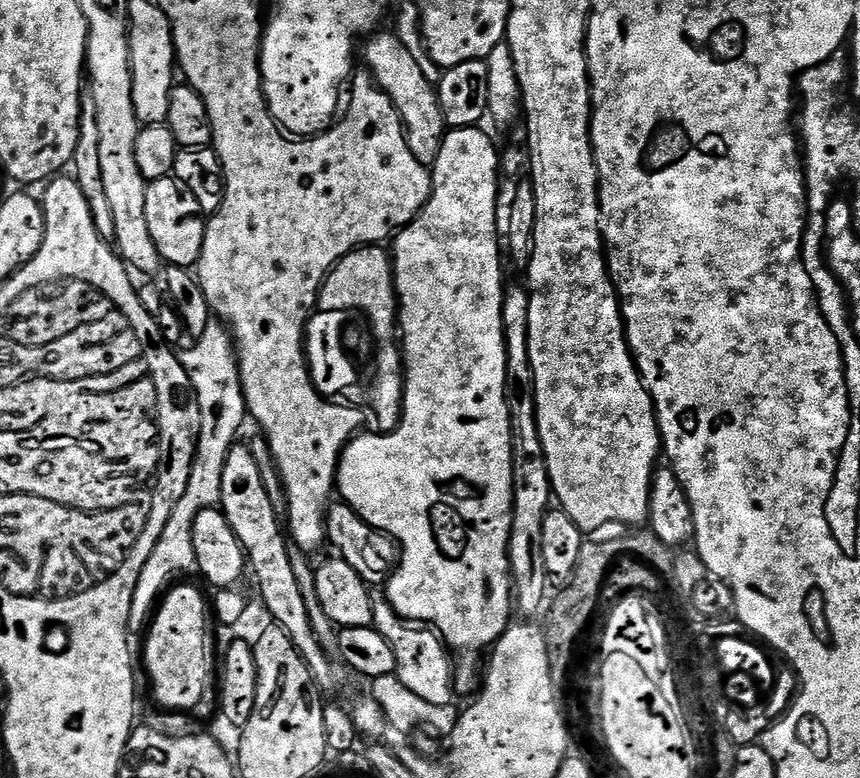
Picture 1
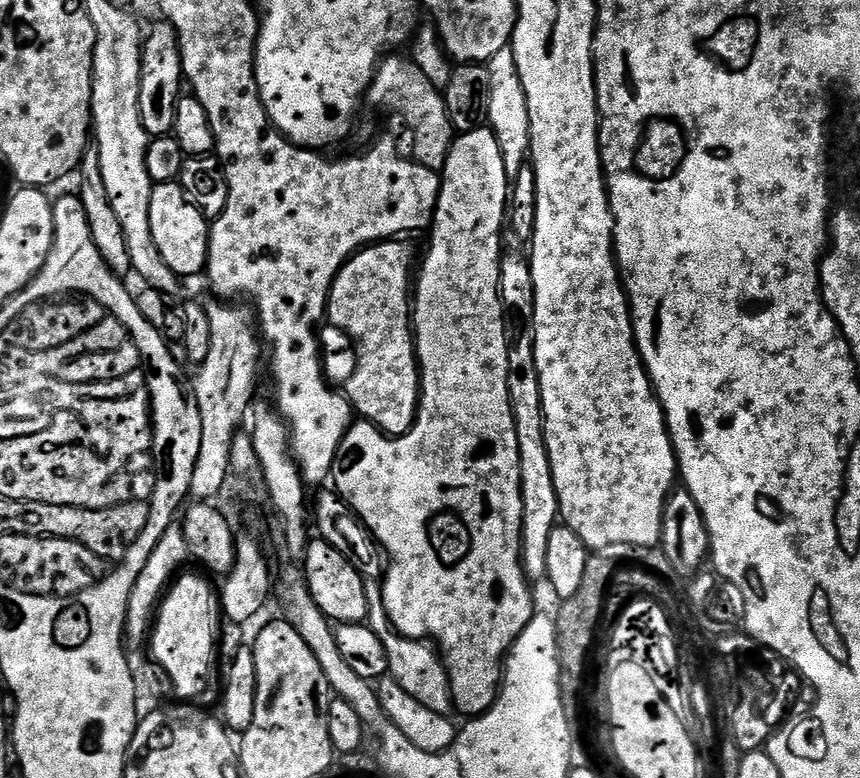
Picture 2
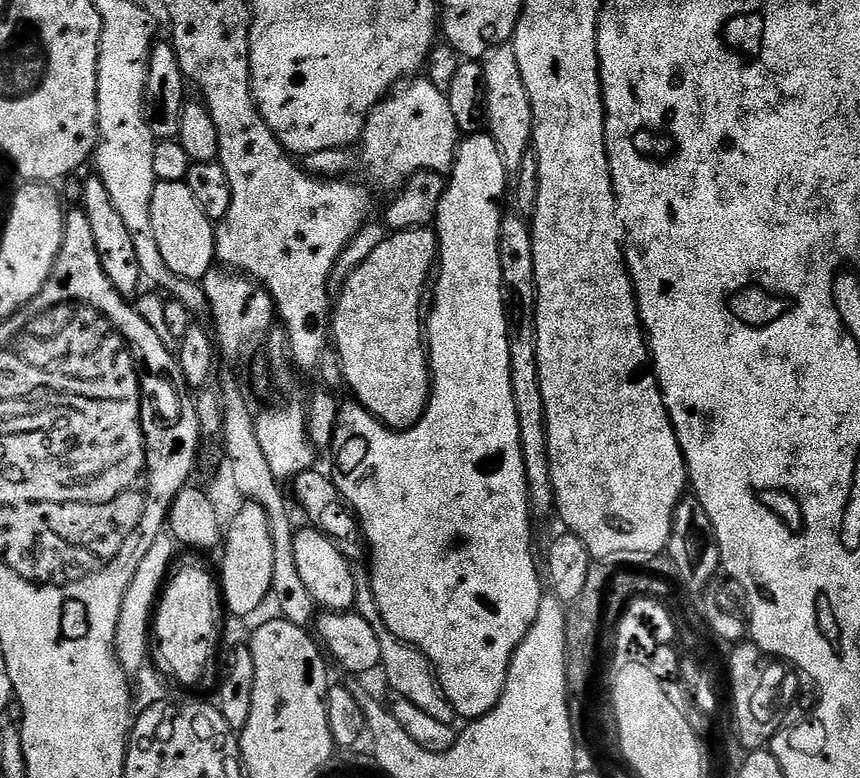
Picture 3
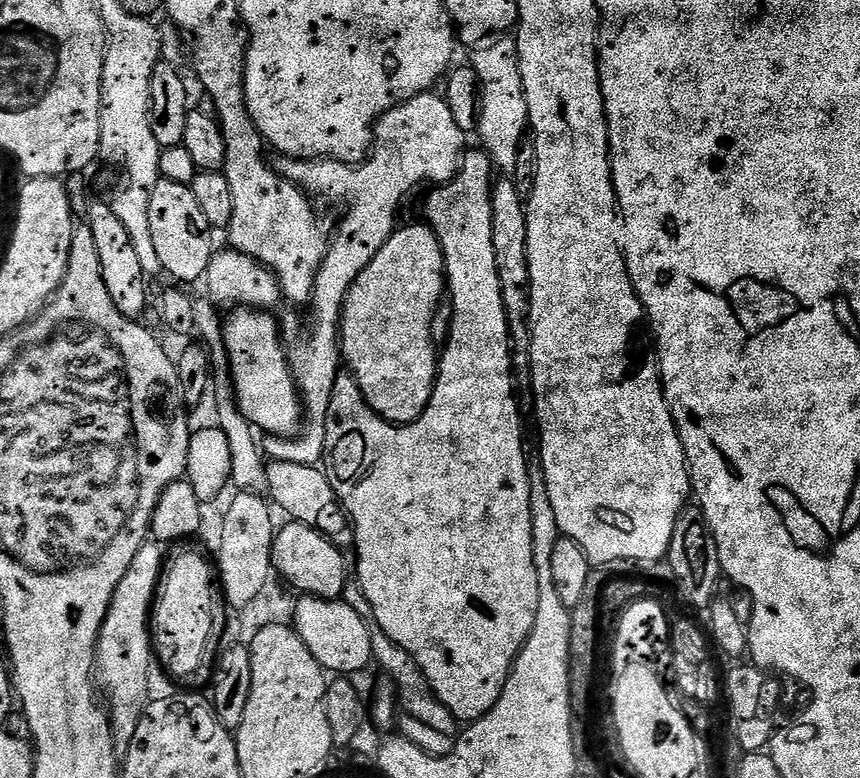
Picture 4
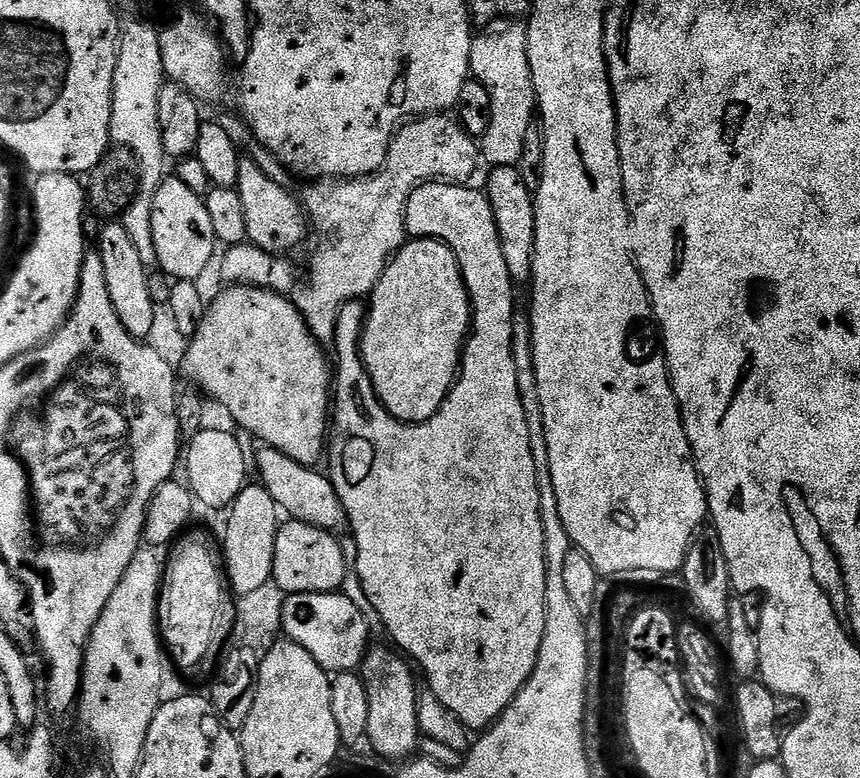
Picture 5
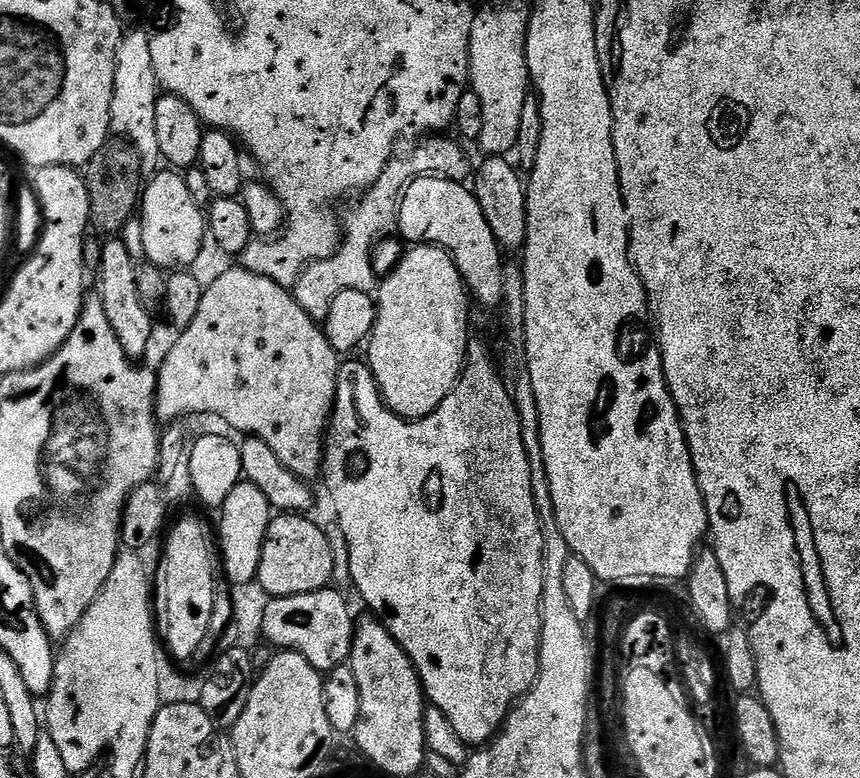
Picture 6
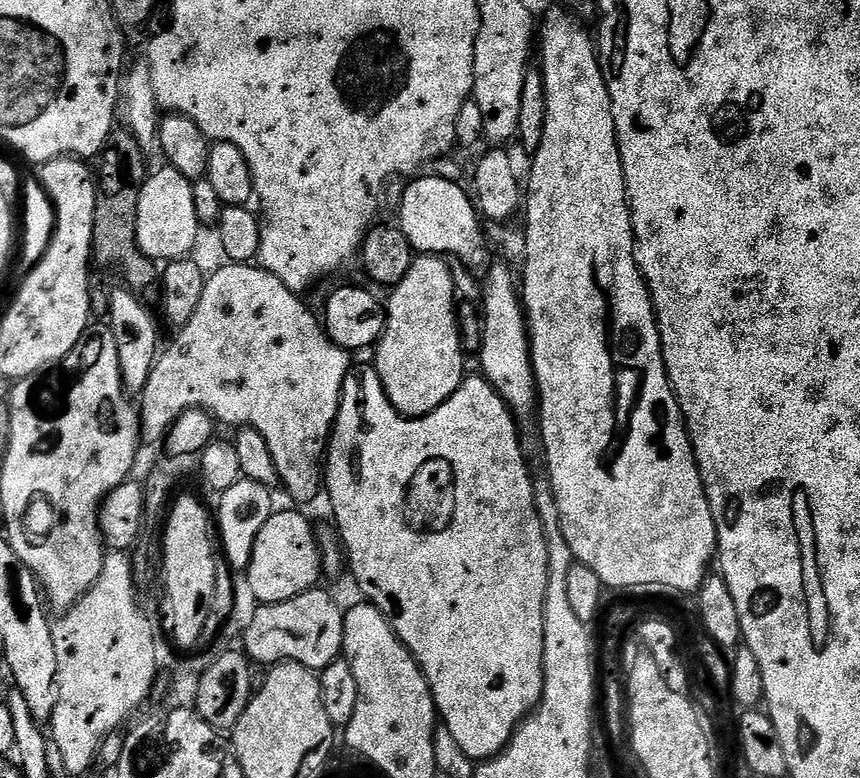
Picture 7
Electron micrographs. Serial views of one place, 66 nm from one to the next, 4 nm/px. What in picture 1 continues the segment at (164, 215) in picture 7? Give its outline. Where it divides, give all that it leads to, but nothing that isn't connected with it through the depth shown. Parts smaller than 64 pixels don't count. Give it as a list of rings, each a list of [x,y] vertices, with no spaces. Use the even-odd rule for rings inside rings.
[[[175,176],[149,183],[146,190],[146,222],[150,226],[150,238],[154,238],[154,246],[158,246],[158,254],[165,265],[186,269],[199,265],[206,214],[198,206],[198,198],[194,198],[188,187]]]

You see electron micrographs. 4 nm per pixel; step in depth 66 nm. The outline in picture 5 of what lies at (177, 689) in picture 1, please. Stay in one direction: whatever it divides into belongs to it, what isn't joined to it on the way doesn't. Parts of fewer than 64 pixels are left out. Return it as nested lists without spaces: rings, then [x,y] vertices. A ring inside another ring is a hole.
[[[189,531],[187,534],[181,535],[179,539],[177,539],[175,543],[171,545],[170,551],[172,551],[172,553],[169,554],[168,560],[166,556],[166,563],[163,565],[162,568],[160,598],[158,601],[158,607],[156,609],[158,631],[162,637],[163,643],[167,645],[167,655],[170,657],[171,663],[180,670],[184,670],[184,668],[191,668],[191,670],[195,669],[197,667],[197,664],[200,662],[200,659],[202,659],[203,655],[205,655],[206,649],[207,647],[209,647],[209,641],[213,629],[213,621],[215,621],[215,616],[218,615],[218,602],[222,602],[222,598],[226,594],[226,576],[225,573],[222,571],[222,552],[221,549],[218,547],[217,541],[215,544],[215,542],[212,541],[211,538],[208,537],[207,534],[204,532],[191,532],[192,531]]]

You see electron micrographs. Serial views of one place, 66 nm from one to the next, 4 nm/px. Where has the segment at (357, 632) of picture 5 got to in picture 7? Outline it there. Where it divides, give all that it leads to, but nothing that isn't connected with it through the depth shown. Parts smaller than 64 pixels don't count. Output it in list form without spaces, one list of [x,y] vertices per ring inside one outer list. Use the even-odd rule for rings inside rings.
[[[317,586],[309,592],[298,594],[286,602],[266,604],[260,606],[254,616],[254,622],[250,624],[250,630],[246,630],[242,641],[243,651],[249,661],[257,665],[268,664],[301,664],[304,668],[323,670],[330,666],[330,662],[341,659],[344,651],[344,613],[345,609],[328,592],[323,592],[323,587]]]

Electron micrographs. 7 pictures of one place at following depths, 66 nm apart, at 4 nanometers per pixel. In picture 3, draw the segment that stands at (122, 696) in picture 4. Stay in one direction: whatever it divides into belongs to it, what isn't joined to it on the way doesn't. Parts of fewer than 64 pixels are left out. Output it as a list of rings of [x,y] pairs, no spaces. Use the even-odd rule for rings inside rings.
[[[160,535],[154,542],[154,546],[146,550],[146,558],[142,558],[142,562],[139,563],[134,580],[130,582],[122,598],[122,610],[116,626],[114,647],[116,658],[120,661],[120,667],[125,673],[135,674],[149,659],[150,625],[154,620],[154,609],[157,607],[158,597],[169,579],[170,569],[173,567],[172,559],[175,558],[176,551],[178,551],[178,545],[171,535]]]

